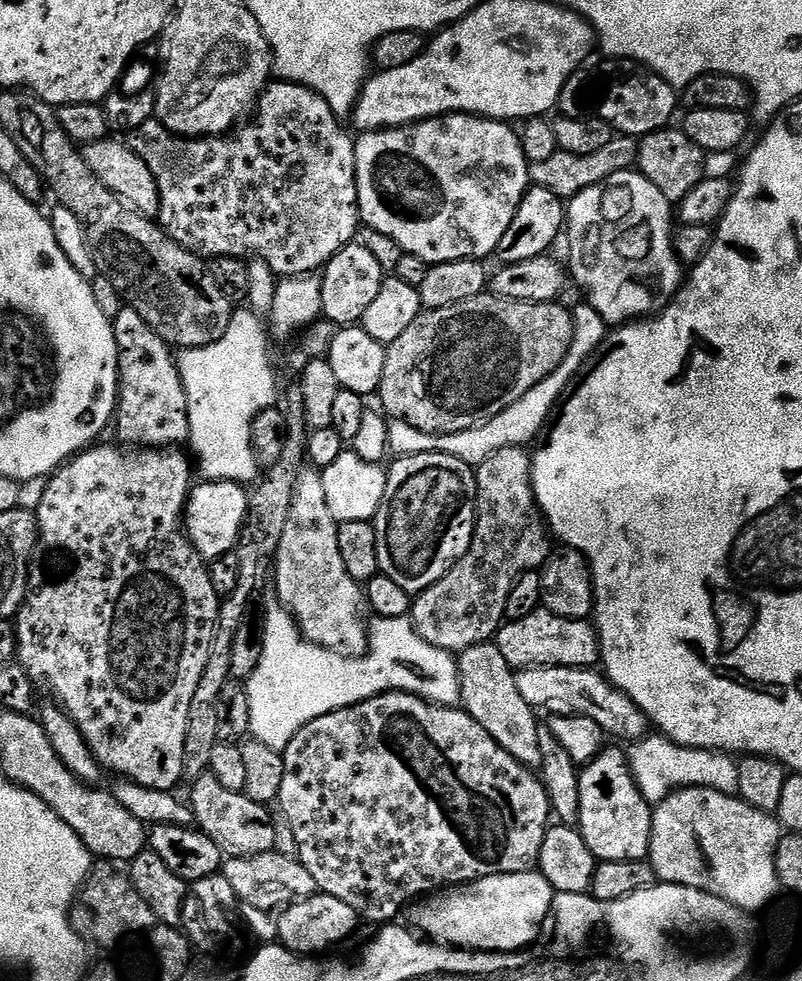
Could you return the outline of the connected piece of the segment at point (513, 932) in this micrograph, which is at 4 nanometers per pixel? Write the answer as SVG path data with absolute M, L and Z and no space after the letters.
M538 870L511 872L429 895L413 903L407 912L409 922L421 932L419 935L433 945L474 952L518 952L539 941L536 939L544 923L549 923L554 912L554 893Z

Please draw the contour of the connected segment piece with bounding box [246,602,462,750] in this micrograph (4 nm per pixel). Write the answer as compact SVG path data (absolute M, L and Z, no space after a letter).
M276 602L269 603L264 613L262 658L254 674L248 677L246 687L250 698L251 739L277 750L283 750L292 741L294 734L314 722L314 718L322 718L326 714L337 712L339 708L361 704L375 696L383 696L386 692L409 692L421 696L431 704L441 704L444 708L455 708L462 700L457 657L426 642L426 638L416 633L416 626L408 616L373 619L370 624L368 651L362 658L353 658L303 639L296 619L289 614L287 608Z

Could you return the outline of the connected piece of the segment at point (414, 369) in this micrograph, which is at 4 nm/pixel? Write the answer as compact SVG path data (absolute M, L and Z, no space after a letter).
M481 294L466 298L466 302L454 302L454 306L421 311L409 328L387 345L386 370L382 370L378 389L379 407L392 420L401 420L414 426L414 430L435 436L458 434L493 420L567 361L564 359L572 348L576 324L562 305L560 302L527 304Z

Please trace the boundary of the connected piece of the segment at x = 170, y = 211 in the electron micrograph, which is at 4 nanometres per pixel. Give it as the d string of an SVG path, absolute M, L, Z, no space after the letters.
M272 82L261 94L250 119L223 136L207 138L177 136L175 132L162 126L159 120L153 118L138 126L138 130L131 132L126 143L134 150L134 154L138 154L138 158L142 158L142 162L146 162L146 166L150 166L150 174L154 174L154 182L158 182L160 195L158 223L167 236L174 238L174 242L178 242L178 246L190 250L205 261L217 260L223 256L264 260L277 278L299 278L319 273L347 244L355 241L356 231L362 227L356 185L356 140L348 137L347 130L340 124L343 124L341 117L336 116L334 110L330 110L322 94L301 84Z

